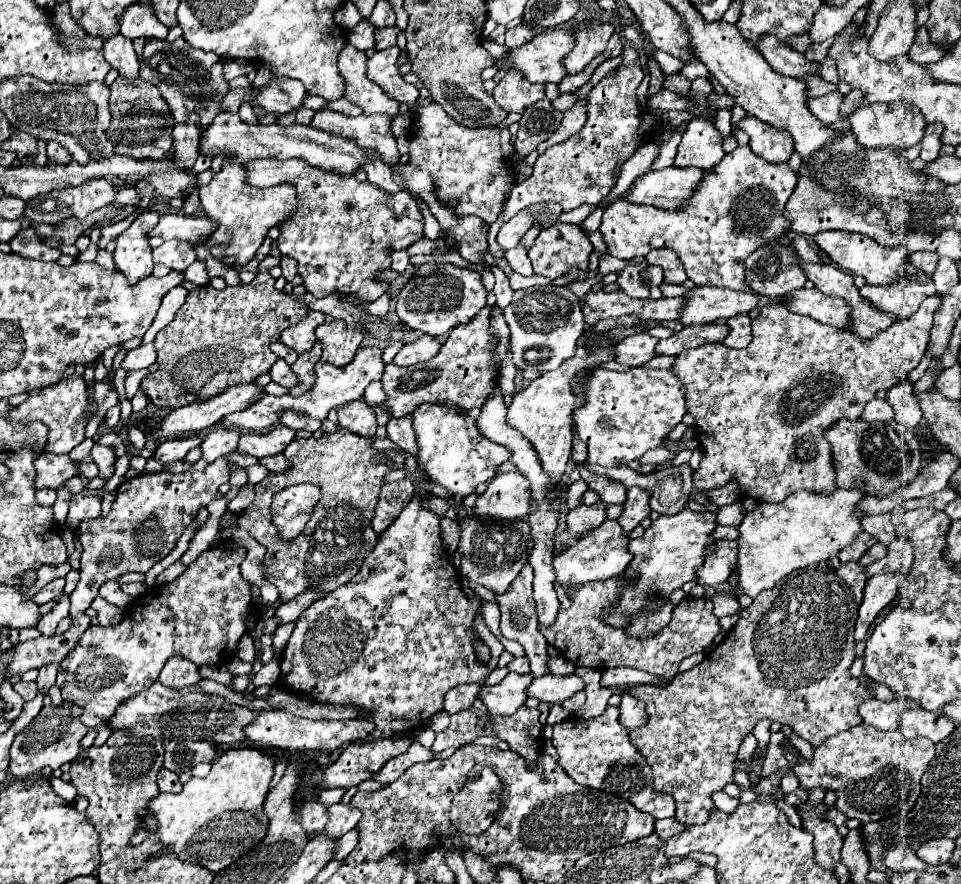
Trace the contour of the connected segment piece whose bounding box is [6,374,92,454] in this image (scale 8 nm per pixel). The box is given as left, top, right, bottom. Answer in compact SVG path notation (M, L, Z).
M68 376L62 378L58 384L48 386L44 390L40 390L38 394L30 396L28 400L24 400L22 404L18 404L14 410L8 412L6 420L12 422L36 422L42 420L50 430L50 440L48 440L48 452L54 454L68 454L74 446L78 446L86 436L84 436L84 428L90 420L90 412L88 412L88 388L86 388L86 380L84 376Z

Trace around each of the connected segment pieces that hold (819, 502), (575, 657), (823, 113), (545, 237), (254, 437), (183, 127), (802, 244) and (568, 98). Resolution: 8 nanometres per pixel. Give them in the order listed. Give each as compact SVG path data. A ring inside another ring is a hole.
M838 488L830 496L796 492L780 504L760 502L756 510L748 512L738 526L738 564L734 568L738 582L732 588L732 594L746 594L750 598L756 598L760 592L774 588L792 570L834 558L840 548L850 544L850 540L862 532L862 516L856 512L860 498L864 498L864 494L858 488Z
M614 578L594 584L584 584L572 596L572 608L560 610L556 624L550 628L540 628L548 644L556 646L564 658L568 658L576 666L590 666L596 670L606 670L614 666L632 666L656 676L672 678L678 674L678 664L690 655L700 653L712 640L722 632L718 618L712 612L710 598L692 598L686 596L678 606L674 606L674 614L664 632L658 632L650 638L630 638L620 628L612 628L606 622L600 622L598 616L606 604L614 604L618 600L618 584Z
M838 90L836 92L828 92L820 98L810 98L808 108L812 108L812 114L822 120L824 124L834 124L836 120L840 120L840 106L844 102L846 96L842 96Z
M556 222L542 228L534 246L528 250L528 258L532 260L534 274L556 280L572 266L586 270L590 252L592 244L578 226Z
M278 426L270 432L264 434L256 434L256 432L246 432L240 436L238 454L250 454L256 458L264 458L264 456L272 456L278 452L284 452L286 446L294 440L294 430L286 428L286 426Z
M190 112L188 120L184 124L176 124L172 128L172 136L174 136L174 152L178 156L178 164L176 168L186 170L194 164L194 160L198 158L198 136L200 136L200 114L198 112Z
M798 236L792 241L792 246L796 248L800 258L806 262L819 263L821 262L816 251L810 247L808 242L803 236Z
M575 92L561 93L561 95L552 101L554 109L565 112L569 110L575 103L576 96Z

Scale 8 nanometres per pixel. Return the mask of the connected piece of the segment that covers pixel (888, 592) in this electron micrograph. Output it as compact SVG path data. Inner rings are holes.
M886 572L886 574L876 574L866 582L864 588L864 602L858 610L858 620L856 620L856 640L862 640L868 634L870 624L878 616L878 612L890 604L890 600L898 594L900 582L904 574L898 572Z

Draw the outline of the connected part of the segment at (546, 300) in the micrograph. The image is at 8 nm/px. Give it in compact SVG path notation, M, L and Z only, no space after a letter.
M530 286L516 290L512 302L504 310L504 318L512 332L510 350L516 368L542 374L556 370L564 360L574 356L576 340L586 328L580 300L568 288L558 286Z

